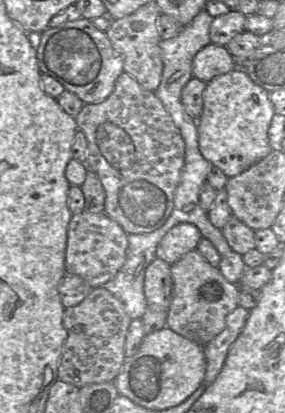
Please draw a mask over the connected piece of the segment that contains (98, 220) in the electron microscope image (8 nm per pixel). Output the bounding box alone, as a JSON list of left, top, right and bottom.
[65,208,128,289]

